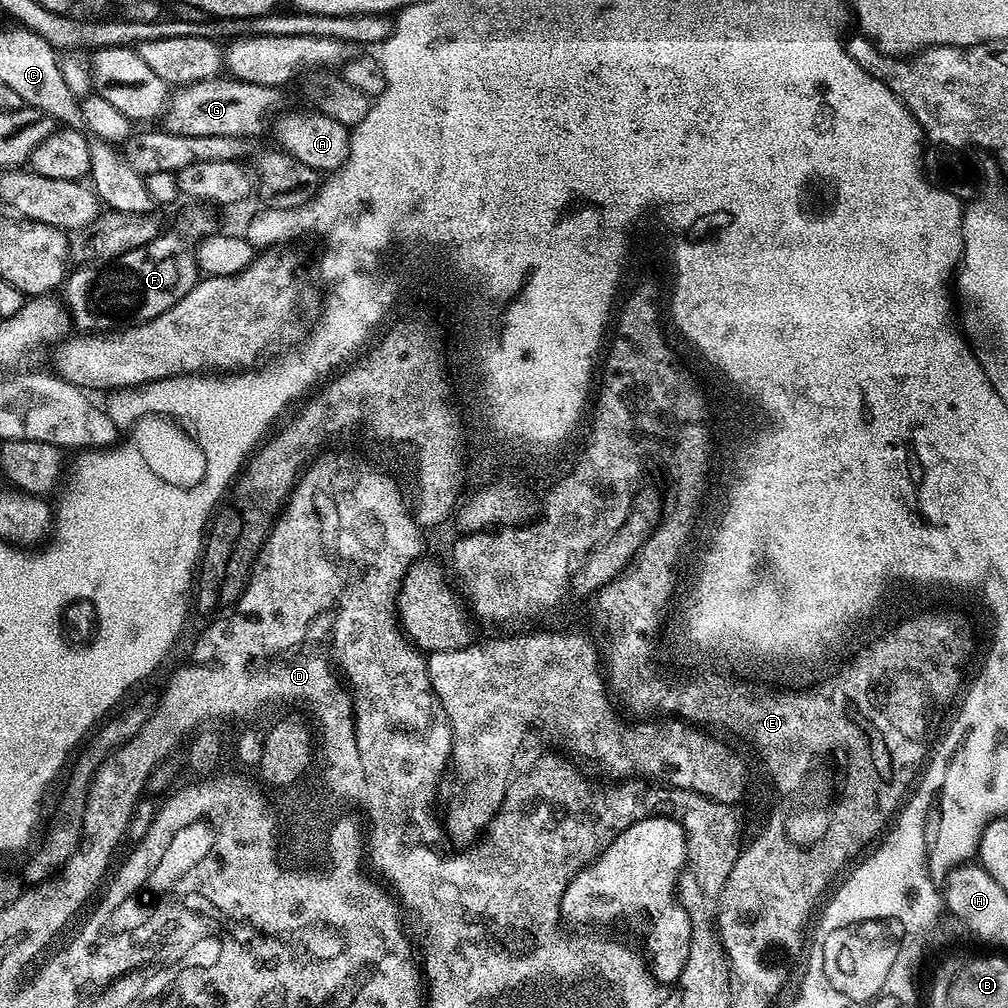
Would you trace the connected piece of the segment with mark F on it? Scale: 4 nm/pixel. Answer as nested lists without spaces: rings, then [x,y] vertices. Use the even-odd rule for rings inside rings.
[[[161,234],[153,238],[146,246],[119,256],[111,264],[77,267],[67,277],[62,288],[62,296],[67,303],[68,312],[72,315],[73,325],[81,333],[112,334],[122,328],[133,328],[136,324],[150,322],[158,318],[158,314],[166,314],[166,310],[170,310],[174,302],[190,294],[190,290],[196,283],[198,283],[198,267],[193,249],[188,249],[176,236]]]

